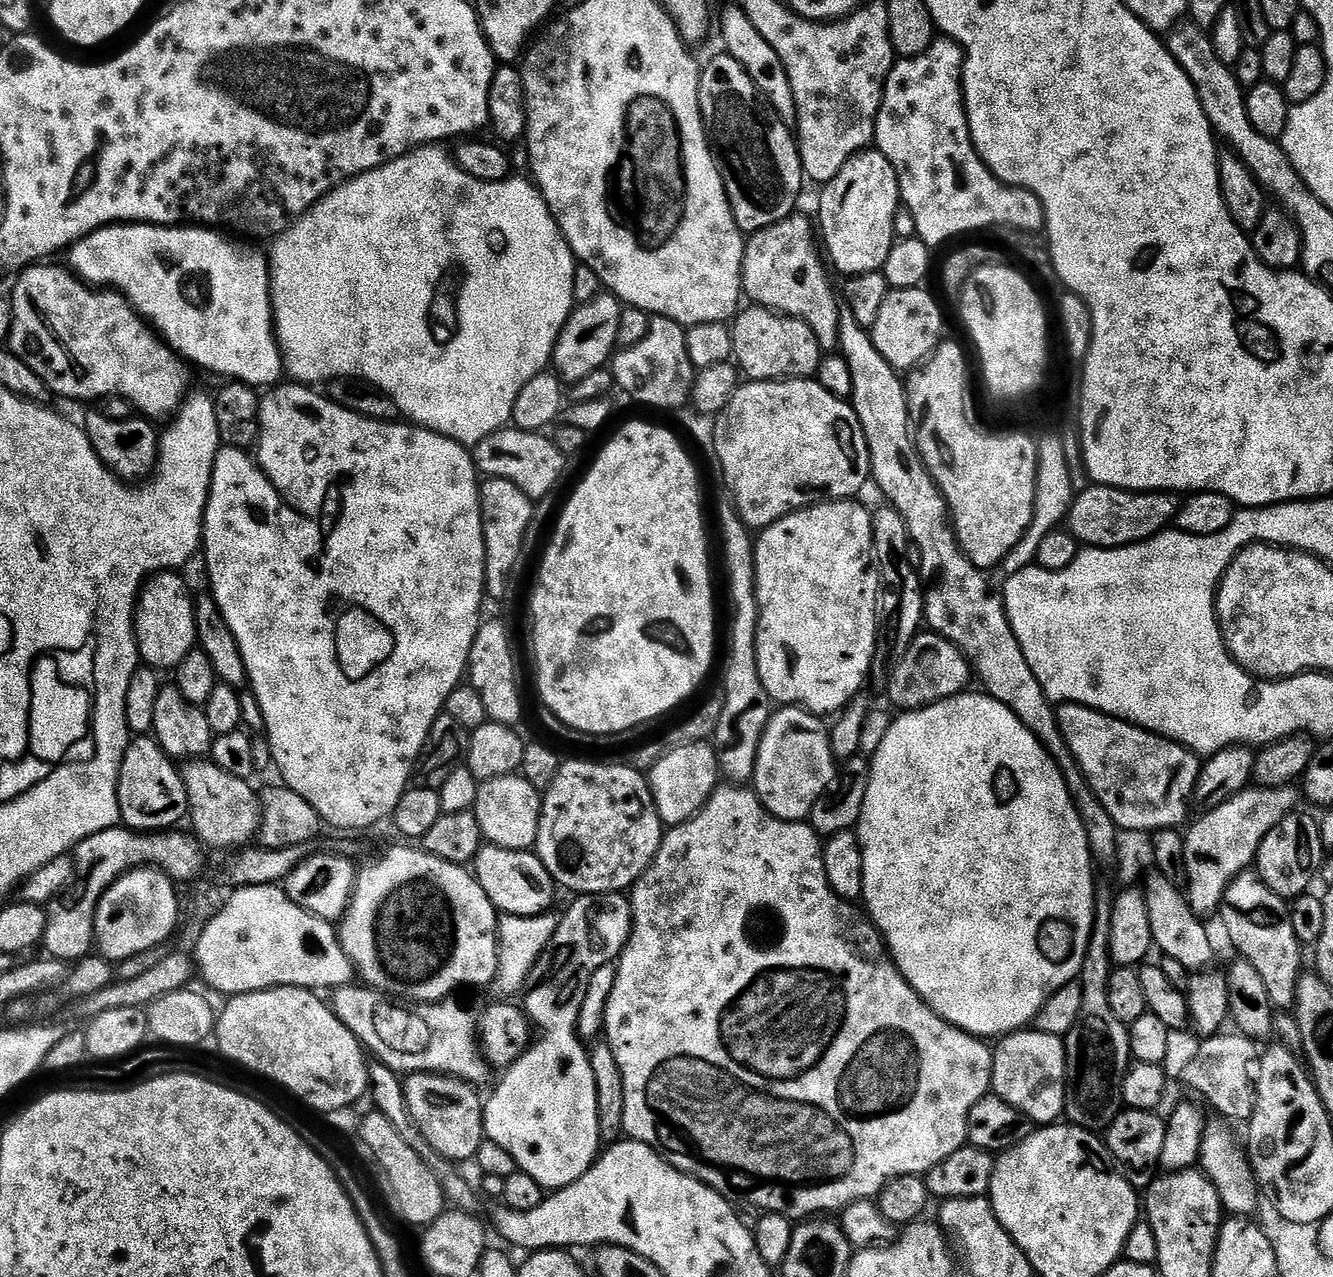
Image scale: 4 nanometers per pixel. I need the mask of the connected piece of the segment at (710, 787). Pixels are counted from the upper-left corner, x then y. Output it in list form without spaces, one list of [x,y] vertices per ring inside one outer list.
[[[708,742],[669,747],[668,753],[646,775],[654,806],[660,815],[660,823],[665,826],[685,824],[704,807],[722,780],[716,748]]]

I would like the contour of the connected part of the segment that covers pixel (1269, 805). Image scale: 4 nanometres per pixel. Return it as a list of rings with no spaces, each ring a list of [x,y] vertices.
[[[1249,786],[1244,789],[1244,791],[1239,792],[1234,798],[1230,798],[1226,802],[1222,802],[1222,806],[1218,806],[1214,810],[1203,813],[1199,818],[1200,821],[1193,826],[1189,832],[1185,831],[1183,833],[1184,845],[1186,846],[1186,858],[1184,859],[1184,872],[1186,875],[1186,895],[1188,897],[1188,904],[1192,909],[1195,910],[1197,916],[1201,918],[1208,918],[1208,915],[1215,913],[1219,909],[1220,905],[1224,902],[1224,895],[1226,890],[1230,886],[1232,879],[1237,876],[1239,872],[1251,869],[1256,863],[1256,855],[1258,850],[1262,846],[1262,838],[1266,838],[1266,834],[1270,834],[1270,830],[1274,830],[1274,826],[1278,826],[1278,822],[1282,822],[1282,818],[1286,818],[1291,812],[1297,811],[1298,804],[1296,804],[1296,796],[1298,800],[1298,792],[1295,787],[1285,786],[1283,788],[1261,788],[1259,786]]]

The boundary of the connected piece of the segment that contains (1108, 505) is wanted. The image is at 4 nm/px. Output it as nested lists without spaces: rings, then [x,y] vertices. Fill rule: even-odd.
[[[1105,484],[1081,487],[1073,500],[1066,521],[1067,531],[1089,548],[1121,548],[1149,540],[1165,531],[1180,513],[1181,497],[1174,492],[1127,492]]]

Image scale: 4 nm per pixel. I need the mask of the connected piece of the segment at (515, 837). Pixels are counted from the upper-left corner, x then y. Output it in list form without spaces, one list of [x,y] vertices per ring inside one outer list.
[[[520,774],[483,781],[476,795],[474,811],[485,841],[502,846],[506,850],[526,852],[535,849],[541,799],[538,789],[530,786],[530,782],[526,782]]]

